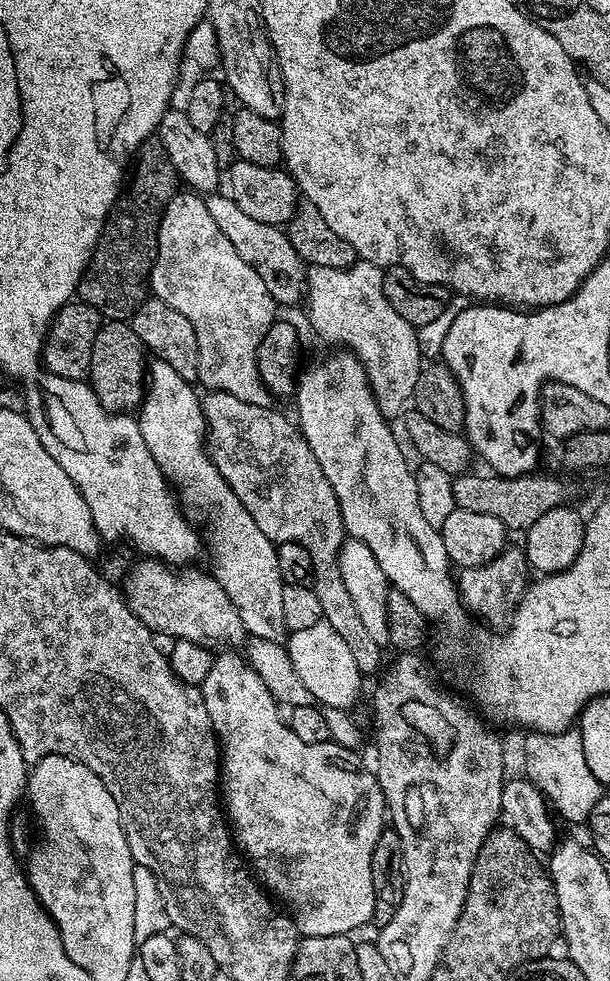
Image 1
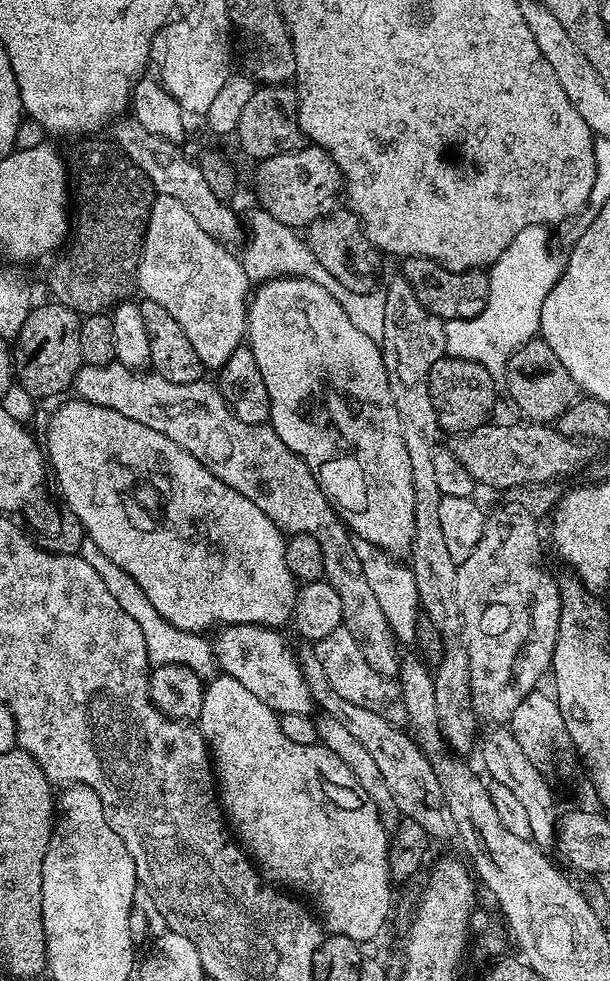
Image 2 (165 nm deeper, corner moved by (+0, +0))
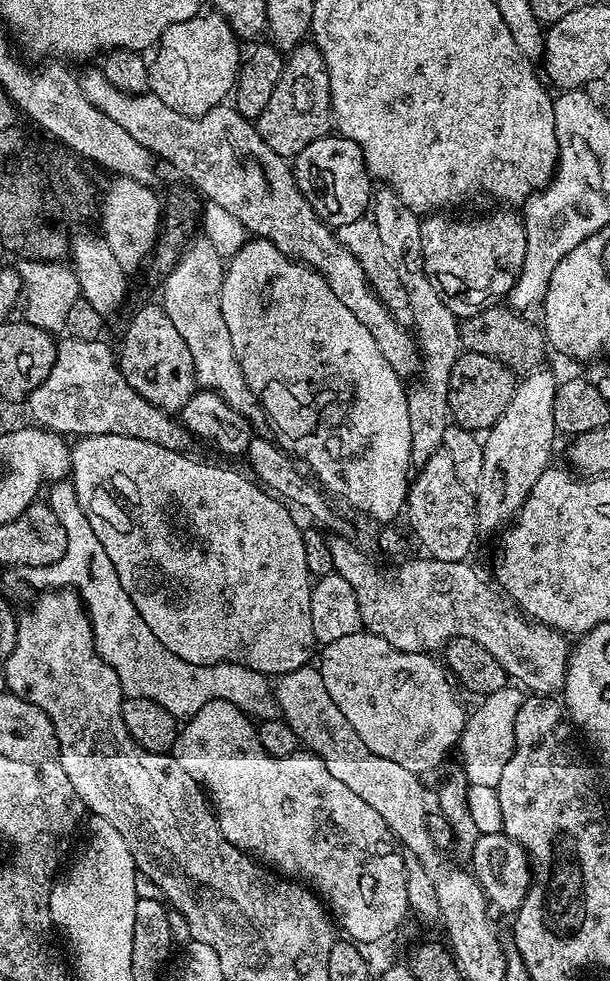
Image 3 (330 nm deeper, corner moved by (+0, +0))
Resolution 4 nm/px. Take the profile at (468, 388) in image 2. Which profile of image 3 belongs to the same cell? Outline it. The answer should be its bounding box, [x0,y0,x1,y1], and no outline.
[448,351,518,430]

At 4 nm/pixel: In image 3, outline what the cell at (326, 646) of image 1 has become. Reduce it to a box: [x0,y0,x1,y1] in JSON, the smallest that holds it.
[318,630,466,774]

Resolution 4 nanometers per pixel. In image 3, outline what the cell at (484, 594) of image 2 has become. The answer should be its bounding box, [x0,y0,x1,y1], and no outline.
[474,370,558,533]

